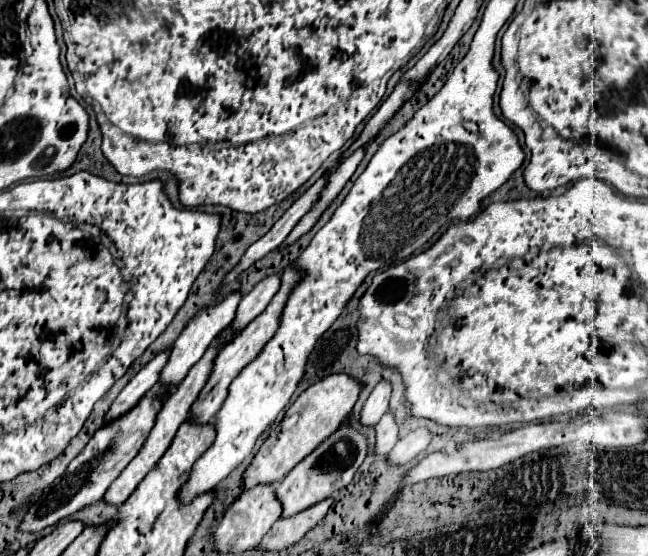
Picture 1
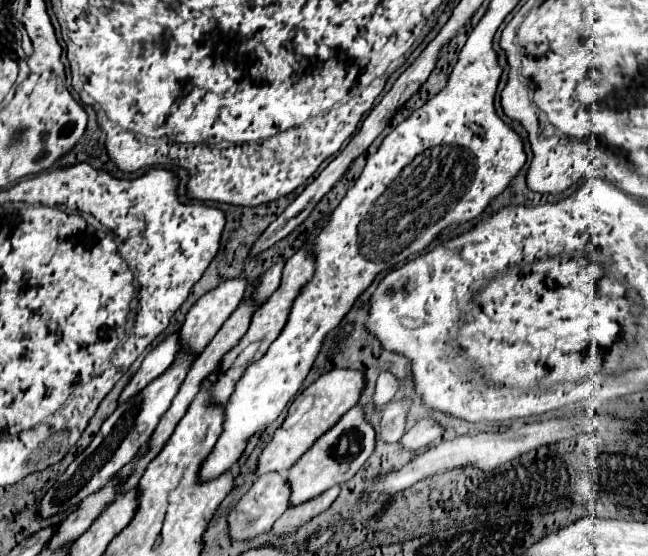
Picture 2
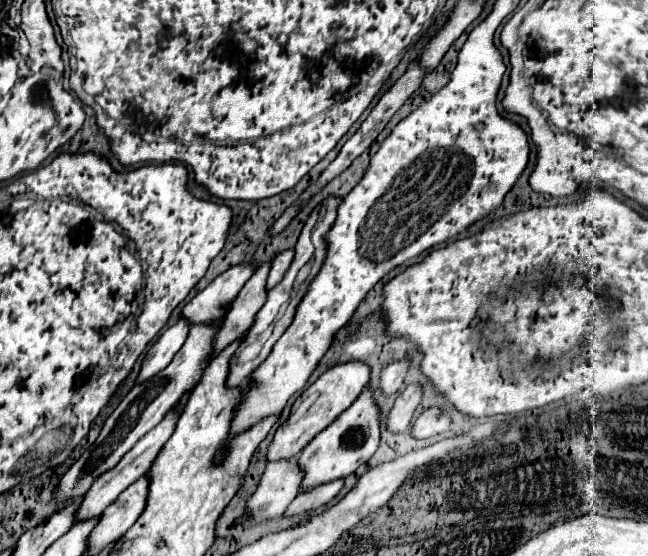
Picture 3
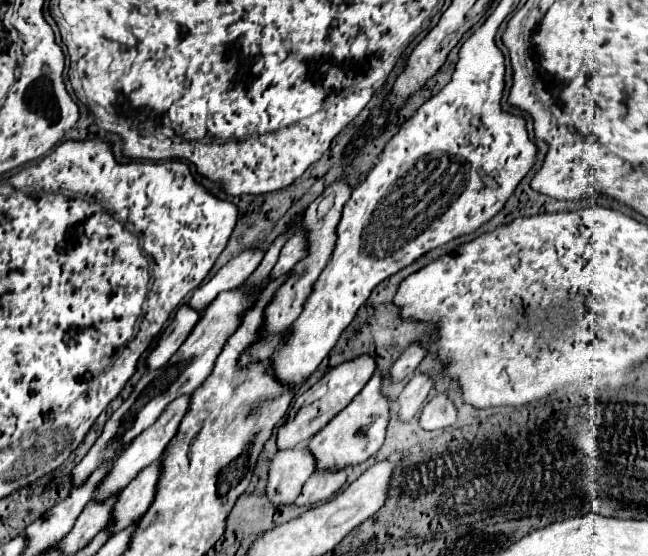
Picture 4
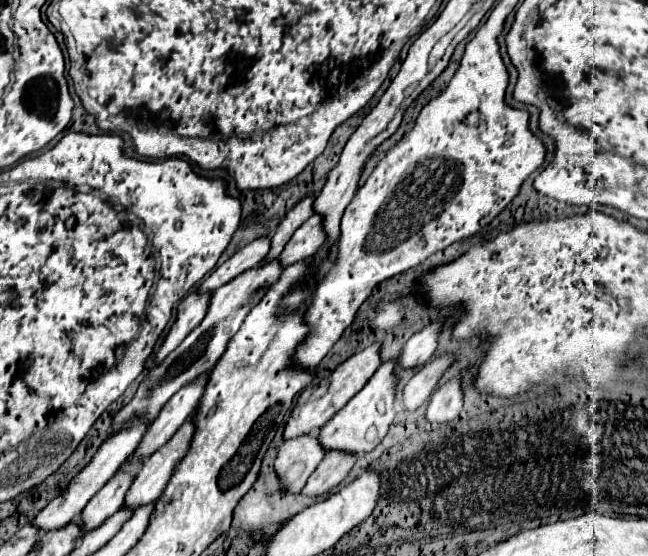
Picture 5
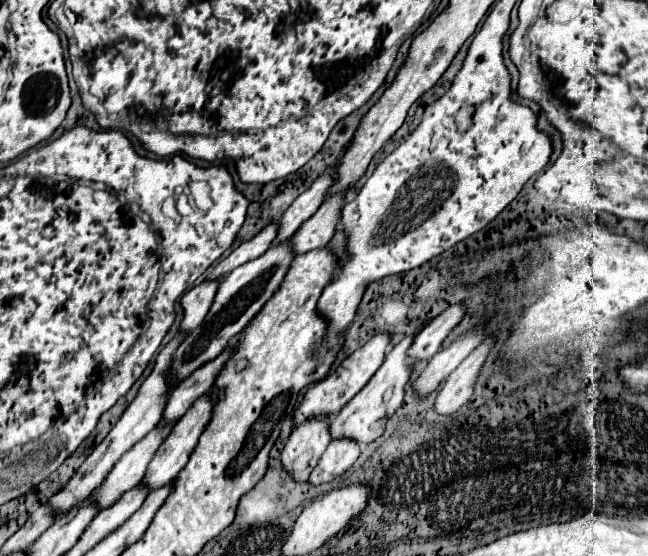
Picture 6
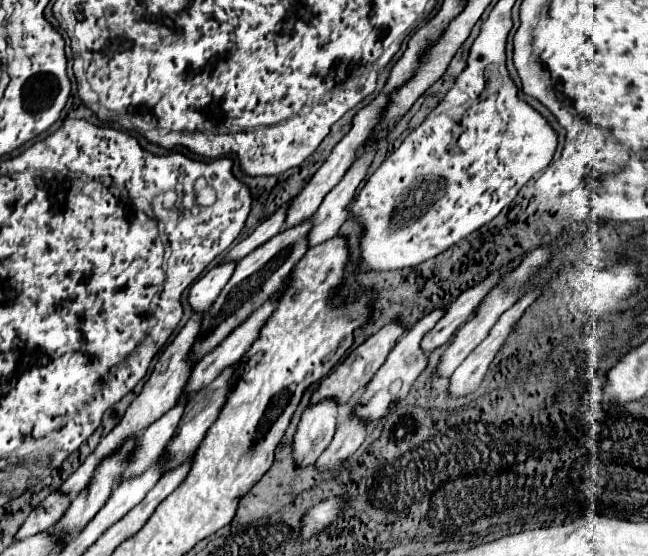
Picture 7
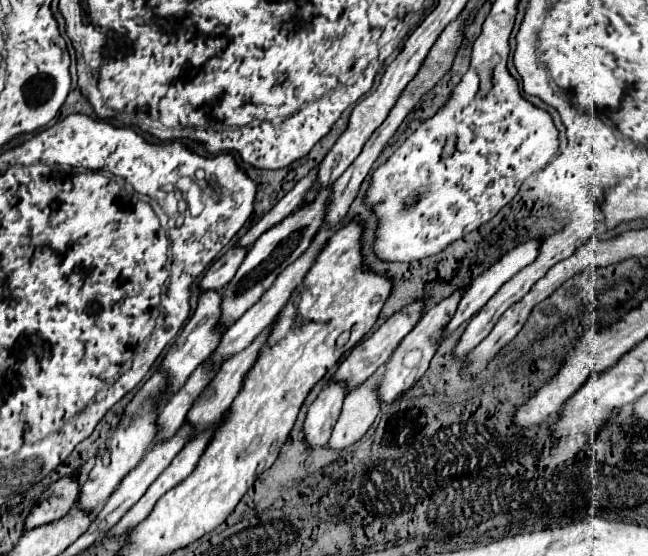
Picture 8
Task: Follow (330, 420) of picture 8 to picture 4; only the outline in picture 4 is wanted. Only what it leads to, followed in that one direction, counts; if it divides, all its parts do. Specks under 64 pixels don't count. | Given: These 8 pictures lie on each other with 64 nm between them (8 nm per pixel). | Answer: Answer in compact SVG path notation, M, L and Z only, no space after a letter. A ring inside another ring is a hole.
M298 444L296 448L278 450L270 464L268 496L272 496L276 504L294 502L314 468L316 458L306 446Z

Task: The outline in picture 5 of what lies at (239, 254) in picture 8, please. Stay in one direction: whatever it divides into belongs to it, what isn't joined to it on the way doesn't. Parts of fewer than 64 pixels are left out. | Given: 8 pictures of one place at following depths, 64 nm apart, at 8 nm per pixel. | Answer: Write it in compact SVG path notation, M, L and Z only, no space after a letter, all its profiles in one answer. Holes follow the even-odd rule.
M190 292L184 300L180 300L178 318L170 328L170 334L166 336L160 352L156 352L154 356L156 364L160 364L164 356L172 352L172 348L176 348L176 344L180 344L180 340L184 340L184 336L188 336L188 332L192 332L202 322L202 318L206 316L208 304L210 304L210 294L200 294L200 292Z

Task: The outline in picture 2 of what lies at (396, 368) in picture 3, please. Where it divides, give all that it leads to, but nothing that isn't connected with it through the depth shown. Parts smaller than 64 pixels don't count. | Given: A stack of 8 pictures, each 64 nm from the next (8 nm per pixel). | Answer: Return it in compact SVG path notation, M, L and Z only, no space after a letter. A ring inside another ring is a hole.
M380 372L376 382L376 394L374 394L376 406L388 404L394 398L396 390L398 390L398 378L392 372Z

